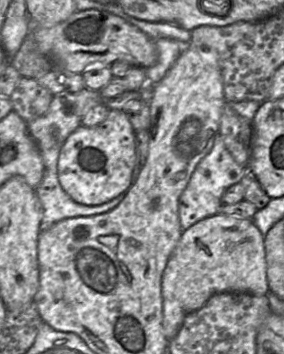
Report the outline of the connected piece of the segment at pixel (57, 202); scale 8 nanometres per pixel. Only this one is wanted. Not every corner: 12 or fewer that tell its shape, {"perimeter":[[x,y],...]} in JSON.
{"perimeter":[[61,148],[41,150],[44,175],[35,189],[43,207],[40,231],[56,222],[102,214],[125,194],[101,205],[75,202],[58,180]]}

